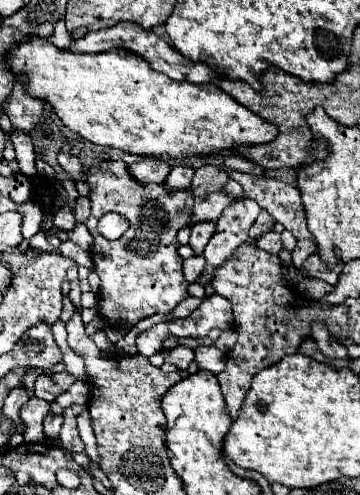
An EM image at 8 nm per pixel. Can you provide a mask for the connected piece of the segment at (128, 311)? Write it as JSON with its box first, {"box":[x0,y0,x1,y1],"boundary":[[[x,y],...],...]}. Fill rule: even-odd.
{"box":[85,160,193,326],"boundary":[[[121,160],[91,166],[85,172],[85,182],[91,188],[91,216],[85,226],[95,238],[91,260],[101,278],[99,316],[109,326],[133,326],[145,316],[173,312],[181,300],[189,298],[183,258],[177,254],[177,230],[191,224],[193,194],[189,190],[167,190],[163,184],[141,184]],[[105,212],[117,212],[129,220],[129,230],[119,240],[109,242],[97,232],[97,222]]]}

